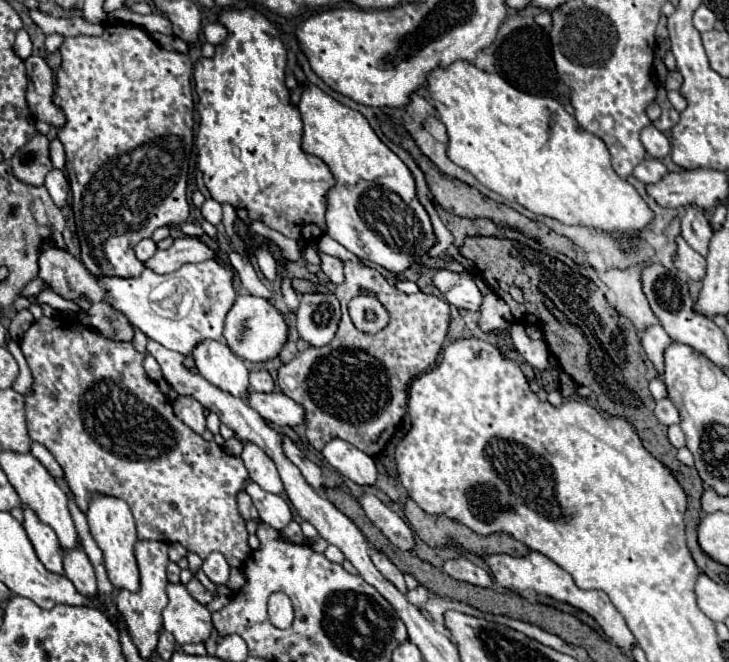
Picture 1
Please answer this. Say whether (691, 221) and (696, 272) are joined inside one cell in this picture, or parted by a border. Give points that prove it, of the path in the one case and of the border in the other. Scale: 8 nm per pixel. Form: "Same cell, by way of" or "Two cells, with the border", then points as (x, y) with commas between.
Two cells, with the border (680, 236), (683, 236), (683, 239), (695, 251), (706, 256)

